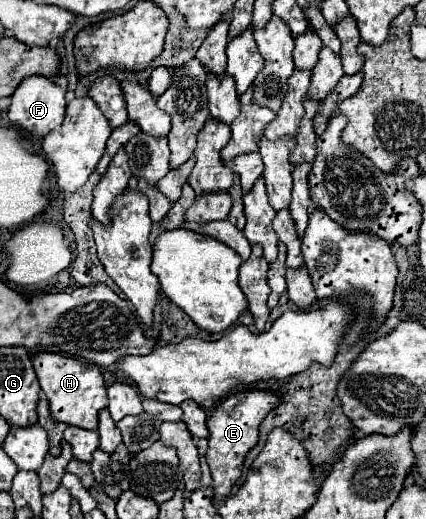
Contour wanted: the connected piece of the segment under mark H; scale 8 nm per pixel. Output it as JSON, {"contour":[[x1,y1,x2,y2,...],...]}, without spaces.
{"contour":[[39,352,33,358,33,366,39,378,39,386,49,398,53,418,69,426,95,430,97,414,101,408,107,406,107,388,101,370,95,364,87,364,85,360,69,358,55,352]]}

